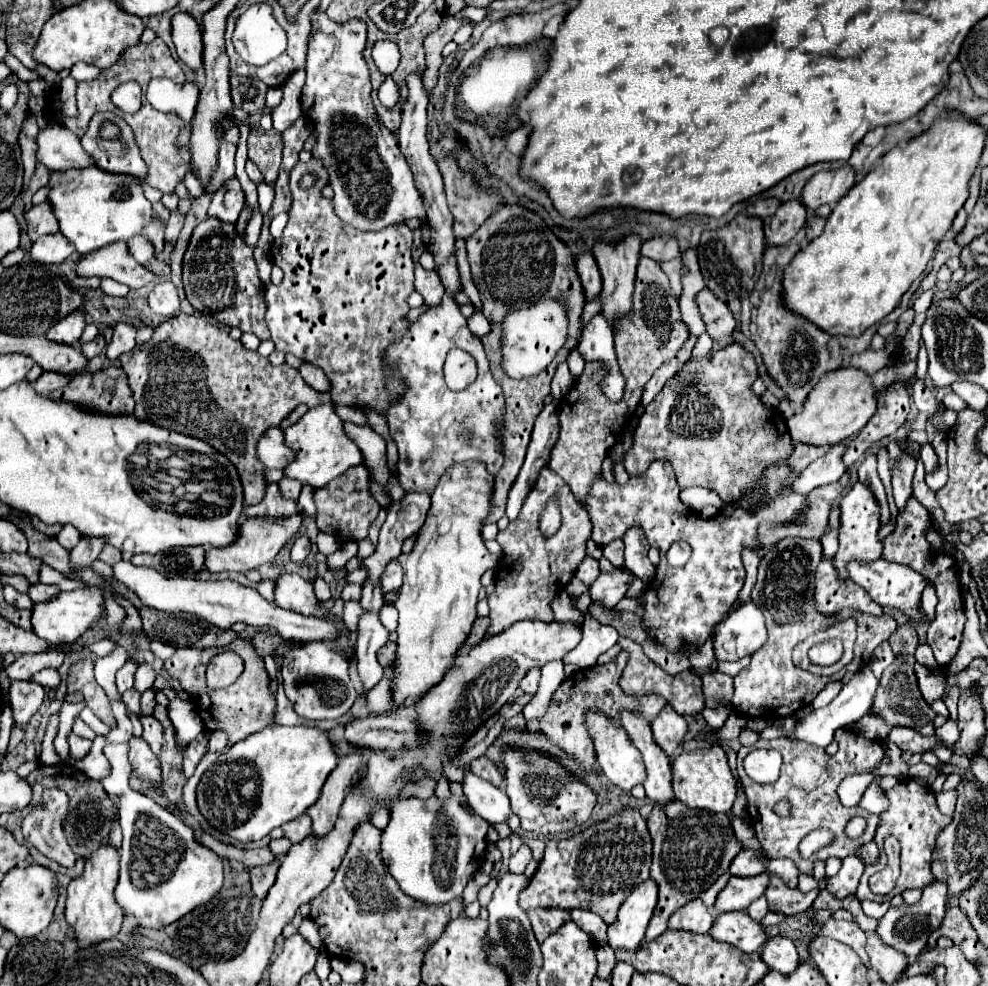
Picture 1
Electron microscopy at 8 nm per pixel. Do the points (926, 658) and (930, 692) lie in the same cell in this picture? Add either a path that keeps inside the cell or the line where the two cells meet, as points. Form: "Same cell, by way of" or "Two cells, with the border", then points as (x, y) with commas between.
Two cells, with the border (913, 661), (922, 663), (925, 667), (927, 667), (927, 669), (930, 669), (935, 675), (942, 675), (944, 678), (948, 679)

